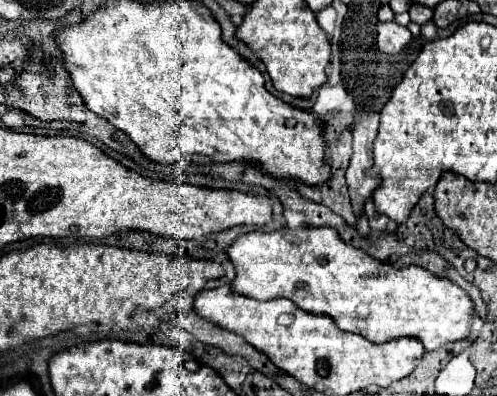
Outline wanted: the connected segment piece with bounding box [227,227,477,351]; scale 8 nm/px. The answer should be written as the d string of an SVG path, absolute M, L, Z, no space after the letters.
M307 227L307 229L279 229L273 233L253 231L241 235L229 249L227 257L237 269L237 277L231 283L233 291L253 297L257 301L269 301L277 297L291 299L297 307L309 313L325 313L333 317L339 329L359 333L373 343L383 343L395 337L419 337L427 351L435 351L443 345L467 339L477 323L475 303L465 289L445 277L435 277L427 269L407 265L395 269L391 263L381 263L369 257L365 251L341 241L339 233L331 227Z

